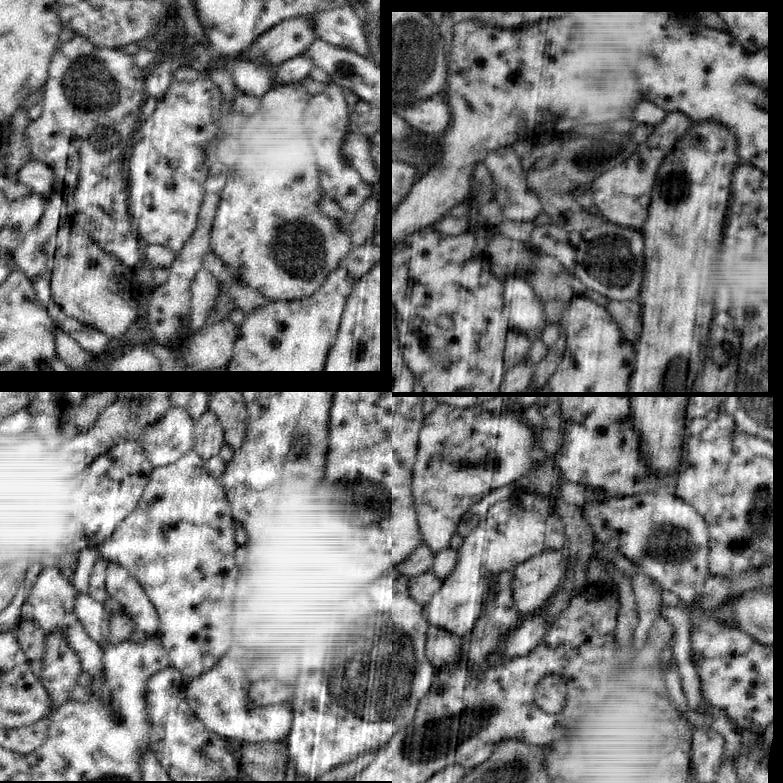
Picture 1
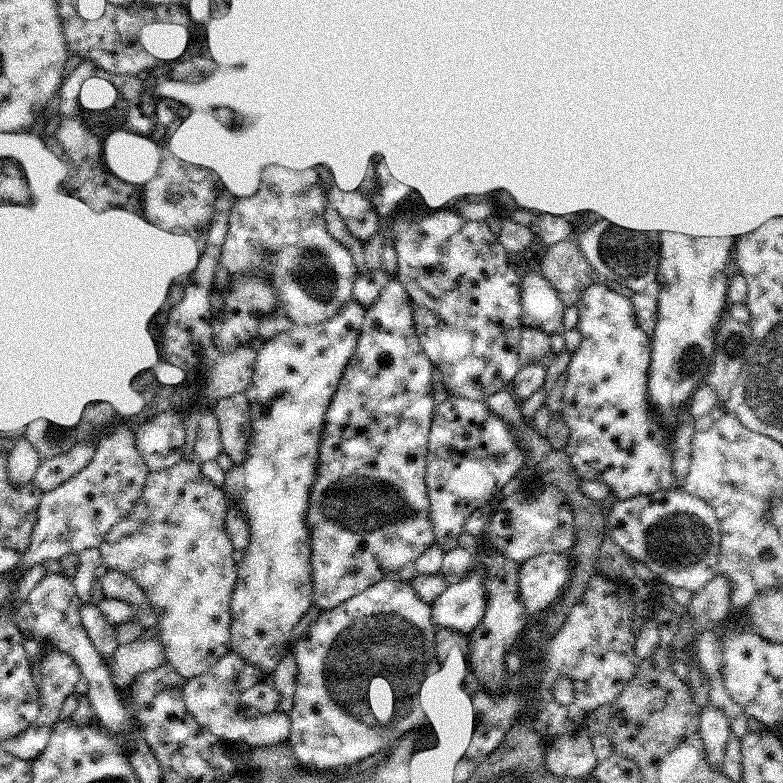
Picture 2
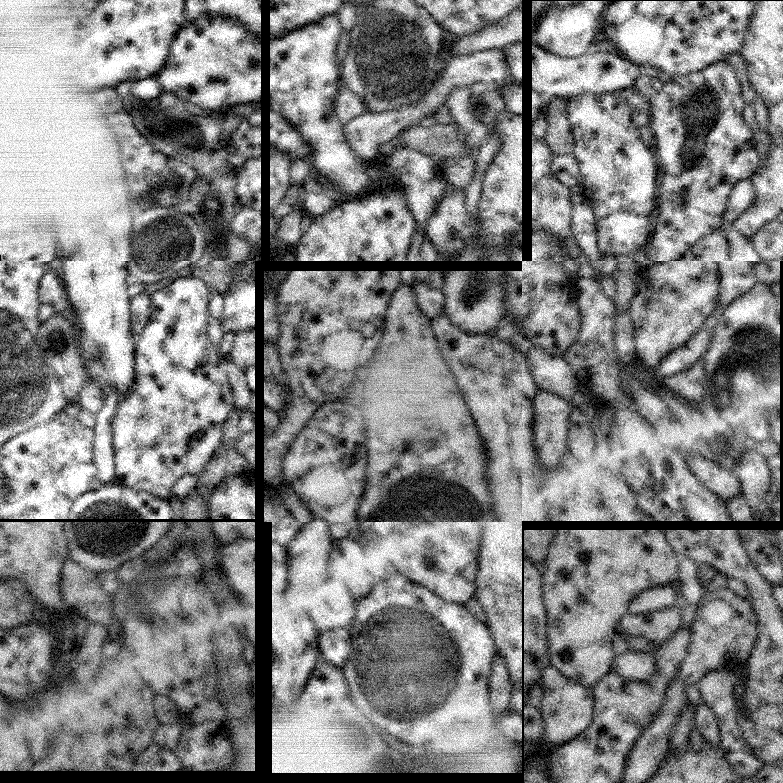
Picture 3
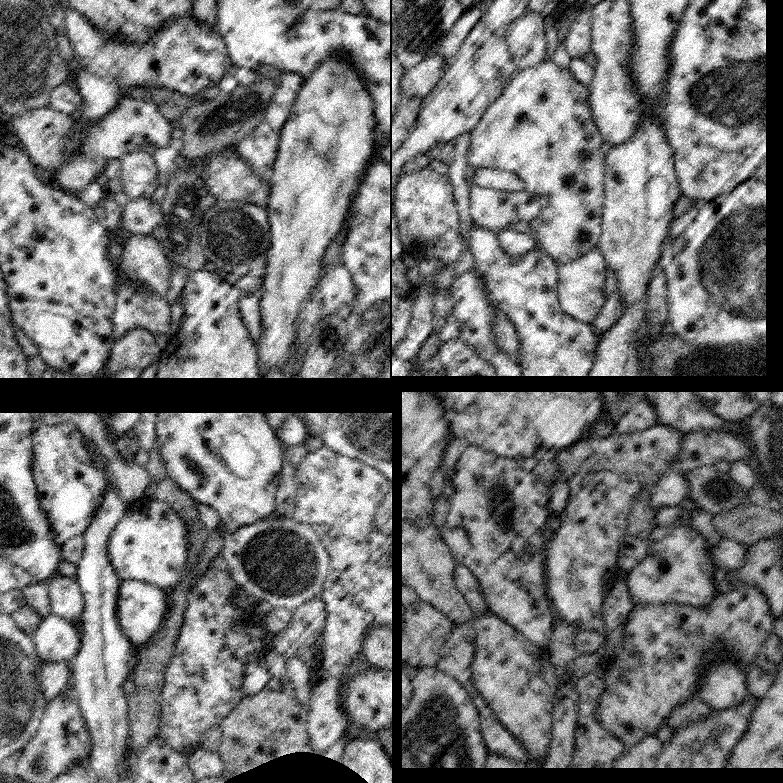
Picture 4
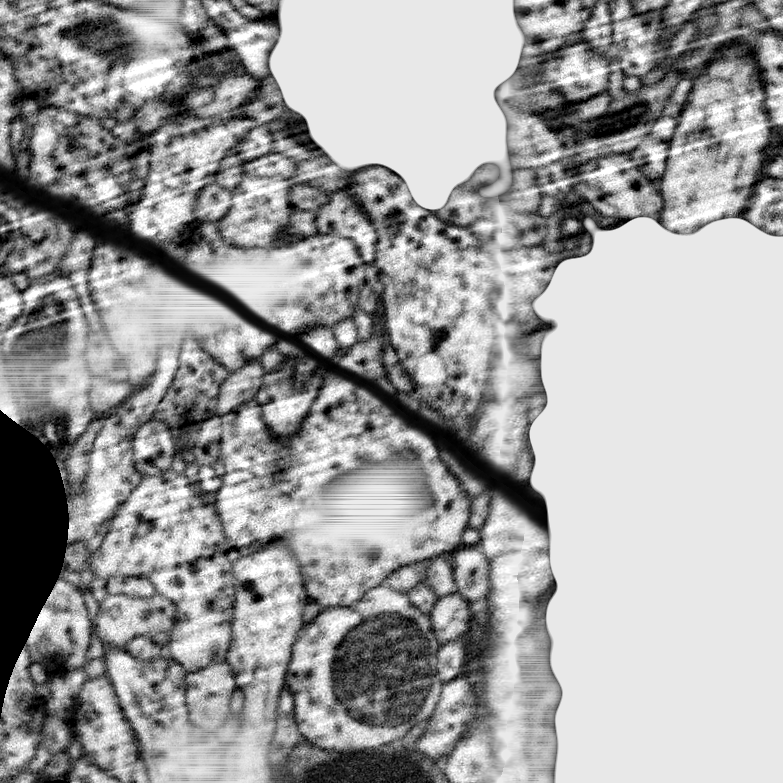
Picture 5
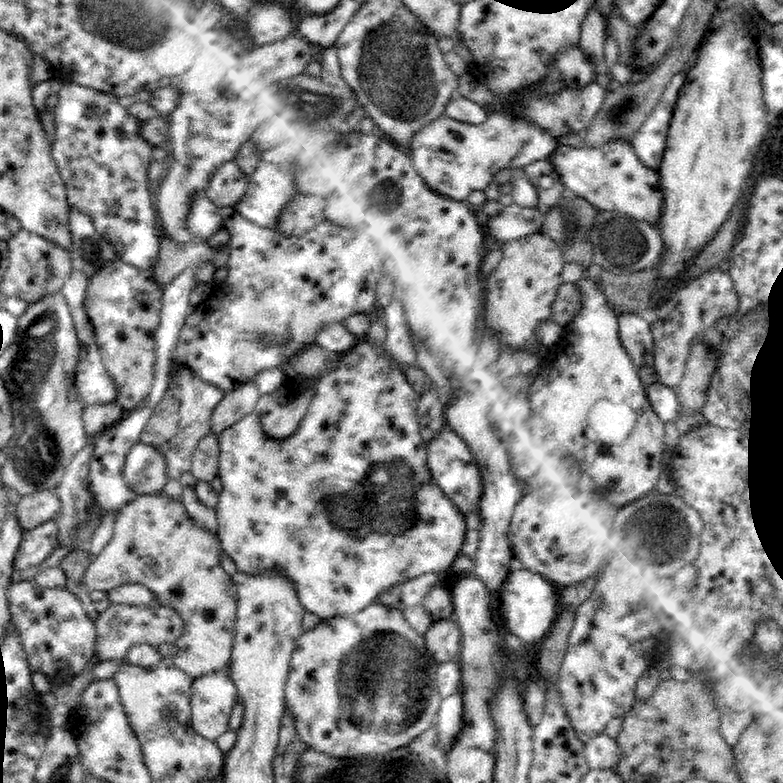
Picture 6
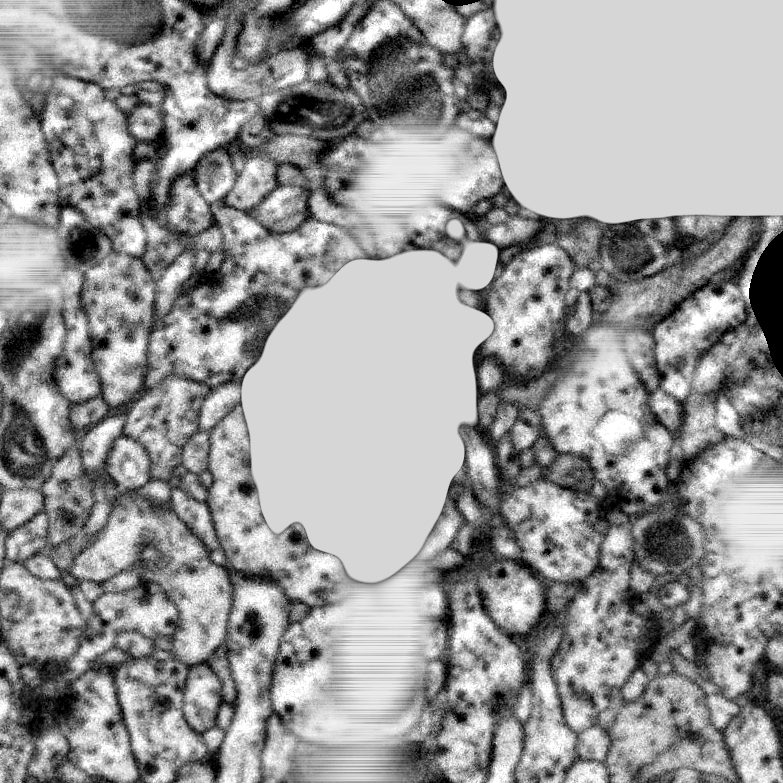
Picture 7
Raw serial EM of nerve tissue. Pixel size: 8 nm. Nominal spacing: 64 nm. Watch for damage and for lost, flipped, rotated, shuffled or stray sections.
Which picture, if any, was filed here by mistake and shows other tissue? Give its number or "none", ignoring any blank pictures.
none

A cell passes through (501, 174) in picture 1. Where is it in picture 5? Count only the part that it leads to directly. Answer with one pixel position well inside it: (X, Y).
(526, 198)

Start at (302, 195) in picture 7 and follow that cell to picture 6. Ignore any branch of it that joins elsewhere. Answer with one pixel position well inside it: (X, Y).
(300, 216)

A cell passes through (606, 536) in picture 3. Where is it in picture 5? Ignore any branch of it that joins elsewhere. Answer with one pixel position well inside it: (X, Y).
(164, 530)

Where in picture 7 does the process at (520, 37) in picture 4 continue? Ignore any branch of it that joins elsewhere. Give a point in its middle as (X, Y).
(129, 464)

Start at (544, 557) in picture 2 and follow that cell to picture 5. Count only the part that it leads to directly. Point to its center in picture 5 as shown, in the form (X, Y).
(540, 555)

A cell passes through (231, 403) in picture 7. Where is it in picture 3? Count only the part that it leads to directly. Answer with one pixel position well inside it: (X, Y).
(552, 374)

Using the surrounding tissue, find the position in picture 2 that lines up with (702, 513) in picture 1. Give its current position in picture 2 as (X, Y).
(712, 508)

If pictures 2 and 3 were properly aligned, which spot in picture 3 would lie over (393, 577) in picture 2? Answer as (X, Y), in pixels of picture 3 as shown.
(389, 568)

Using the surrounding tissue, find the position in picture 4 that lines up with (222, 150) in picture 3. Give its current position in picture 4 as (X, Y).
(175, 141)

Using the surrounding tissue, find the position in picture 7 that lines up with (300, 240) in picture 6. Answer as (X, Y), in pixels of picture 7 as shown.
(291, 231)

